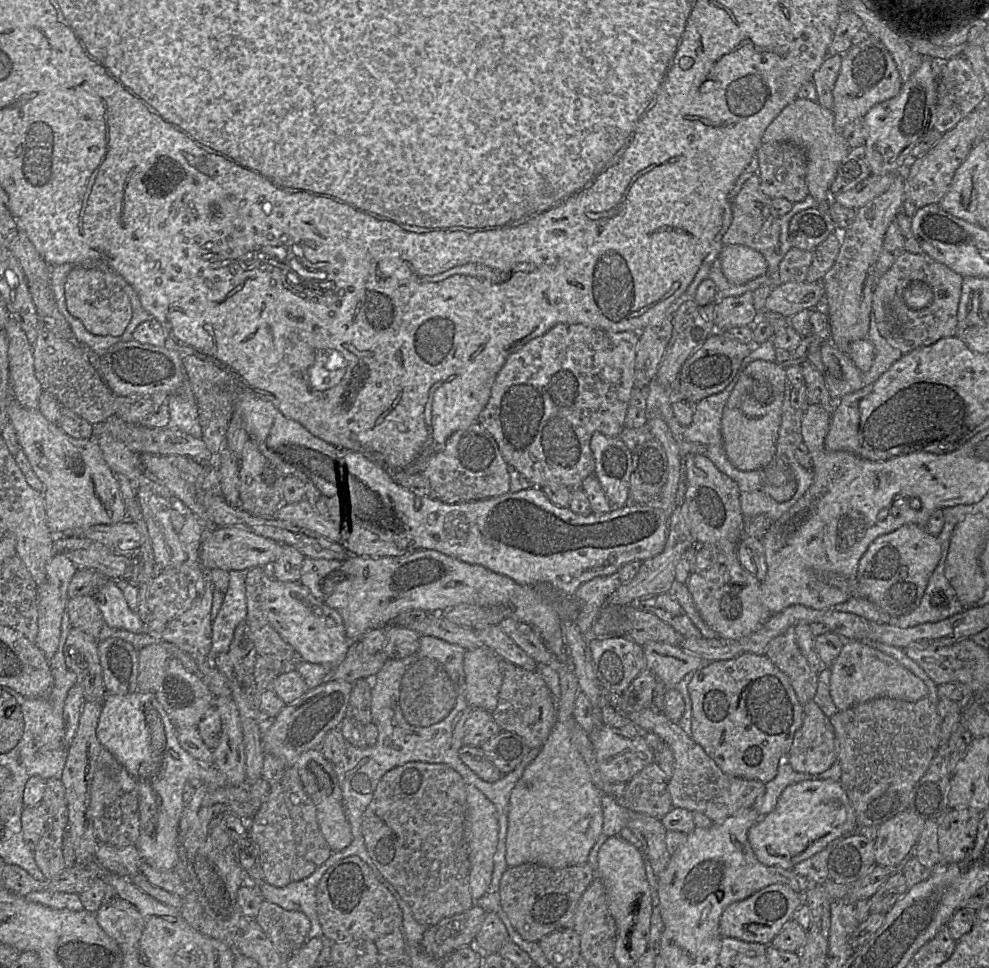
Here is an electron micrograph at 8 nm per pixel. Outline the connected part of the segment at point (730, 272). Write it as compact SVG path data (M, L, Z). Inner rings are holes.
M726 245L719 255L722 272L728 282L745 284L767 273L765 256L743 245Z

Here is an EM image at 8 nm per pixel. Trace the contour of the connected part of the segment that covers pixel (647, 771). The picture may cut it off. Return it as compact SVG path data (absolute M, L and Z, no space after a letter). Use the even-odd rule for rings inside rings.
M652 762L626 783L619 804L636 813L661 820L673 807L668 780L659 766Z

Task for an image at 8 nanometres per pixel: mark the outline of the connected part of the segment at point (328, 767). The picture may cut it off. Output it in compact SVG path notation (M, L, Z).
M321 744L303 752L293 764L297 770L304 790L312 799L316 811L320 831L333 851L340 851L352 841L351 826L342 804L342 792L334 766L321 750Z

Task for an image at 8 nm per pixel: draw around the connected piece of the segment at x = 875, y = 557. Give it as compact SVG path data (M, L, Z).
M914 523L880 535L868 546L857 568L856 594L863 596L893 617L916 609L924 594L928 579L941 557L941 545L935 535Z

